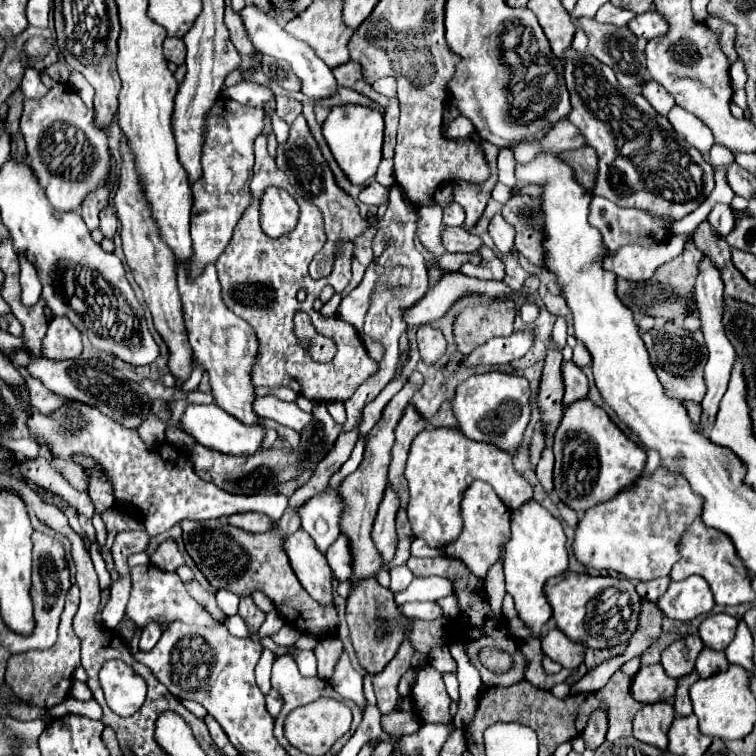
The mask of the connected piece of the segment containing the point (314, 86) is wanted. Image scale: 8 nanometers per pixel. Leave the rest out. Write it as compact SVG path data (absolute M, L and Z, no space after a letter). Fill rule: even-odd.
M246 5L240 13L242 21L244 21L244 27L250 35L250 41L252 45L264 53L264 55L272 55L272 57L278 57L278 59L284 59L292 65L292 71L298 75L298 79L302 81L302 93L308 97L308 99L324 99L324 97L332 97L338 93L338 83L336 83L336 77L332 75L332 69L316 55L312 53L312 49L308 45L304 45L304 41L284 33L282 25L274 19L274 17L268 17L266 13L260 13L260 9L256 9L254 5Z

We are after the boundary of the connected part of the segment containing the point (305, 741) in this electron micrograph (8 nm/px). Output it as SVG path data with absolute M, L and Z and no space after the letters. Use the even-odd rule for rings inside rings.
M320 697L314 703L308 703L304 707L294 709L286 717L284 733L286 733L286 739L292 745L296 745L300 751L320 755L320 753L326 753L332 747L332 743L336 743L350 729L350 723L352 723L352 713L344 703Z

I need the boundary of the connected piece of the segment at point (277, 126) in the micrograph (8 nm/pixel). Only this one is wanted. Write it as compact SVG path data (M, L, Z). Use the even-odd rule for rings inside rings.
M272 115L272 127L274 127L274 135L278 139L278 145L284 145L288 139L288 123L284 123L278 115Z

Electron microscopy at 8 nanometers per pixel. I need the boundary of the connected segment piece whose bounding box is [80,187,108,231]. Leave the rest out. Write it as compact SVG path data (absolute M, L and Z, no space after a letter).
M108 187L104 189L98 189L96 193L90 193L86 199L84 199L84 205L80 209L80 215L88 227L88 231L94 231L98 229L98 215L100 211L108 205Z

